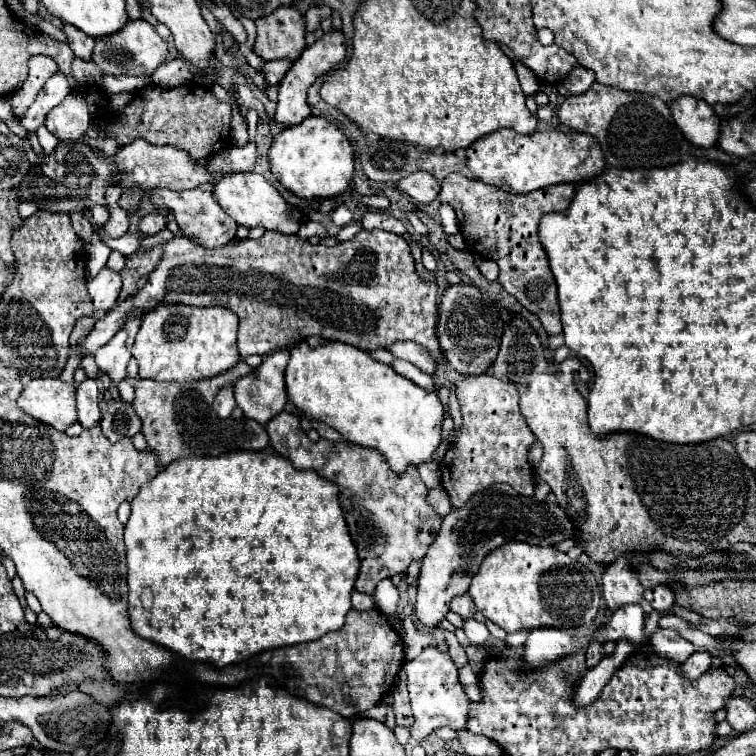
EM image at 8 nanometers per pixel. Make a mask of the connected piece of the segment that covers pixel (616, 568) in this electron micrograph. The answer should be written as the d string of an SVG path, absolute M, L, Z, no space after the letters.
M620 557L604 571L602 579L604 599L610 611L620 609L628 603L640 603L644 599L644 587L640 585L636 573L632 573L628 559Z

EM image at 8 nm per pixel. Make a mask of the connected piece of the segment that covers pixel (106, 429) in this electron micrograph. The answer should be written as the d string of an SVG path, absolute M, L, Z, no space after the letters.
M110 401L106 405L106 413L102 417L102 433L108 441L120 441L122 437L132 439L142 429L142 419L134 413L130 403Z

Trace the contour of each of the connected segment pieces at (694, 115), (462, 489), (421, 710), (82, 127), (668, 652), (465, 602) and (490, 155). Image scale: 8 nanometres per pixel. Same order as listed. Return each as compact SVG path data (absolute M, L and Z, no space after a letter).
M680 97L674 103L670 103L672 117L684 137L704 149L710 149L718 141L718 129L720 129L720 117L714 113L714 109L696 97Z
M482 373L458 379L456 397L460 401L464 423L440 461L442 487L450 495L452 507L460 509L474 493L498 481L512 485L526 497L532 497L534 469L528 463L528 449L534 443L534 435L518 409L516 385Z
M428 647L416 659L404 663L404 673L408 677L410 707L414 715L414 725L410 727L410 733L416 741L426 739L438 727L452 727L456 731L466 729L470 699L464 693L464 687L458 677L458 669L448 653L440 653L438 649Z
M68 95L46 117L46 129L60 141L78 141L90 123L88 103L82 95Z
M658 629L650 643L658 657L670 657L670 661L682 663L692 655L692 643L684 643L684 637L670 629Z
M462 595L462 597L454 597L454 601L452 601L450 609L452 609L454 613L458 613L458 615L460 615L464 621L468 621L468 619L472 619L472 617L476 615L476 609L474 609L474 601L470 601L470 597L468 597L468 595Z
M510 129L494 131L466 149L466 163L476 179L520 195L560 183L580 185L582 181L590 181L590 177L598 177L606 167L602 149L594 137L578 131L564 133L556 129L536 131L532 135L518 135Z

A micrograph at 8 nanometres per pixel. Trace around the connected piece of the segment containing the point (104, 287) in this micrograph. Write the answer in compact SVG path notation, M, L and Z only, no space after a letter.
M102 267L100 273L88 281L88 293L98 311L110 311L118 301L120 289L122 289L120 273L108 267Z

